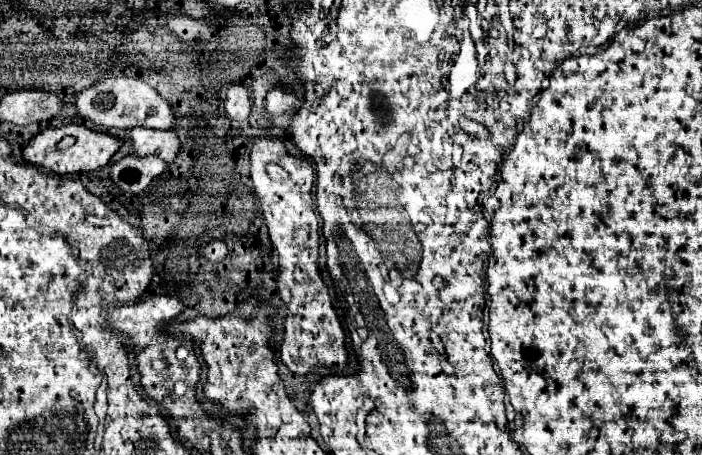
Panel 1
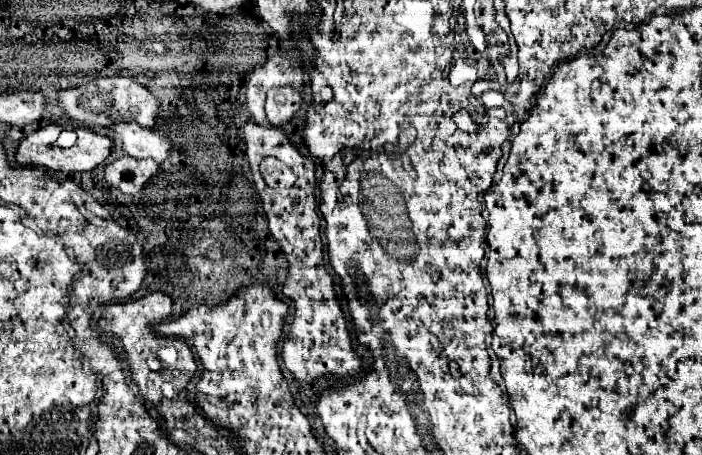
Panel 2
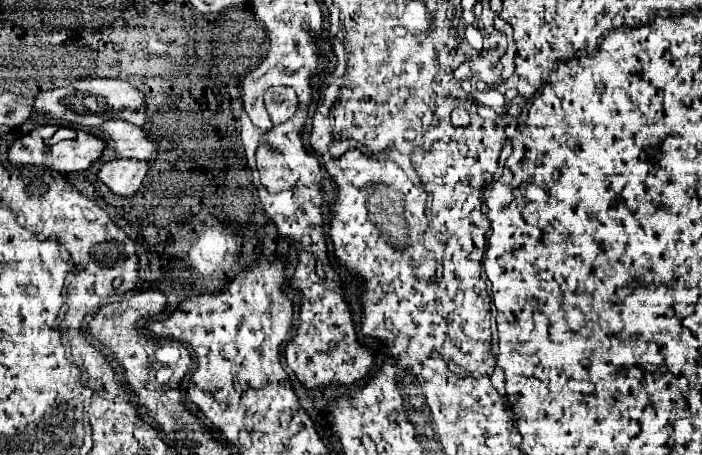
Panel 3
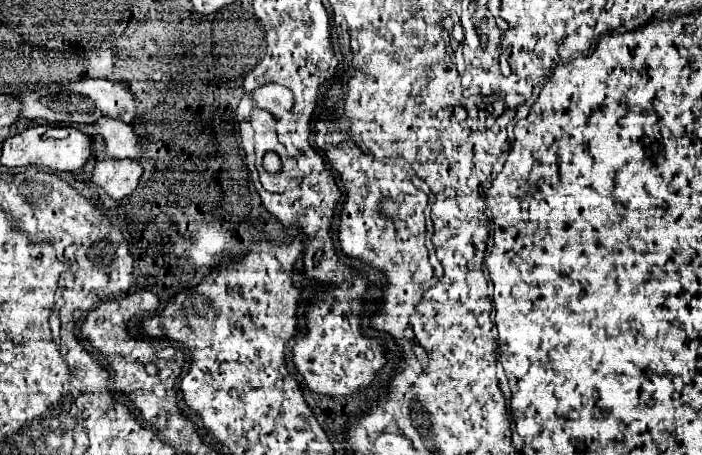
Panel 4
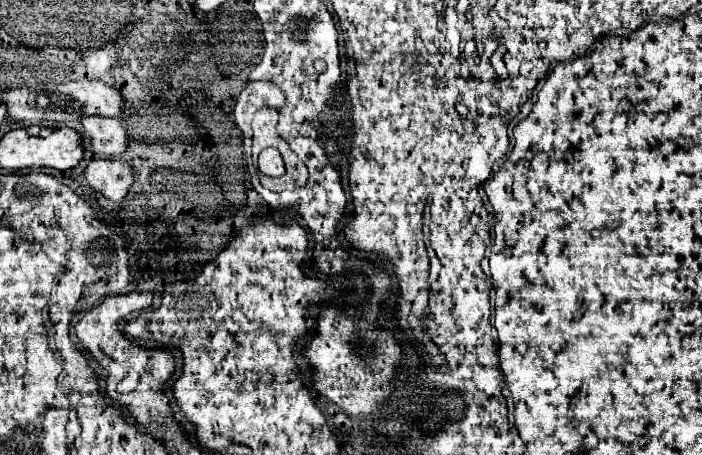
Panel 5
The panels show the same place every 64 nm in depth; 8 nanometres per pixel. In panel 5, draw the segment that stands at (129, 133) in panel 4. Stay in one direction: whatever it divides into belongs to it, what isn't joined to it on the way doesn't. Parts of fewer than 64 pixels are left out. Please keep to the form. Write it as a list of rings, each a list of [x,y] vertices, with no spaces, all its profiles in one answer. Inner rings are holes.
[[[82,118],[82,126],[92,138],[92,148],[96,154],[104,158],[120,156],[128,146],[126,128],[116,118]]]

